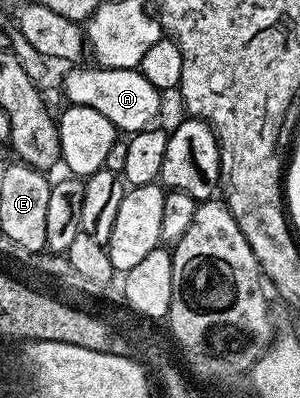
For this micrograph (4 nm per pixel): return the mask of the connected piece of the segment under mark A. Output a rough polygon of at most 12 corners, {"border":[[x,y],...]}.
{"border":[[135,68],[75,70],[73,106],[97,108],[116,131],[144,129],[160,91]]}

